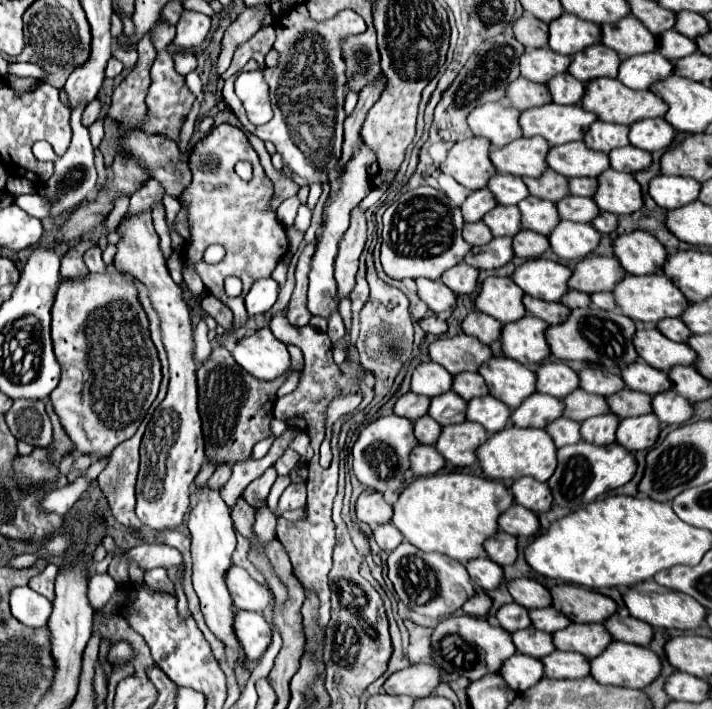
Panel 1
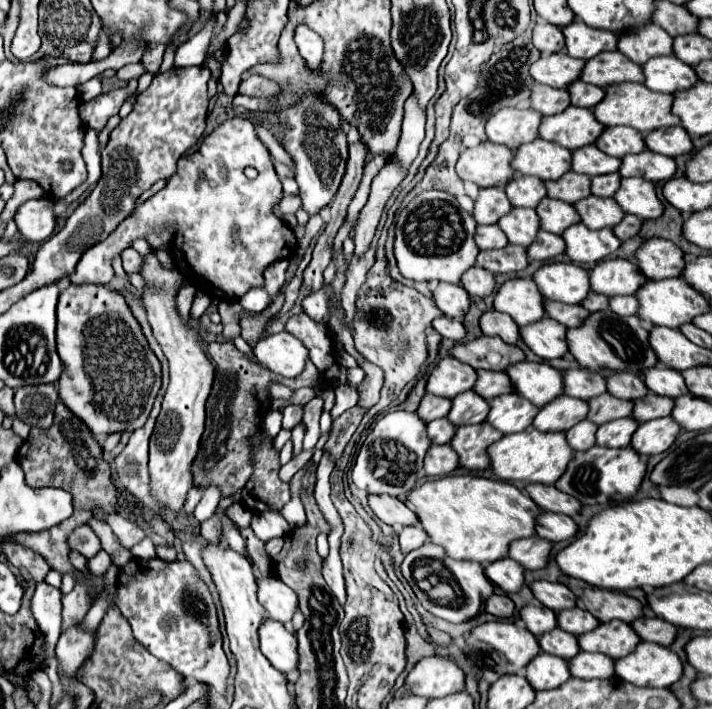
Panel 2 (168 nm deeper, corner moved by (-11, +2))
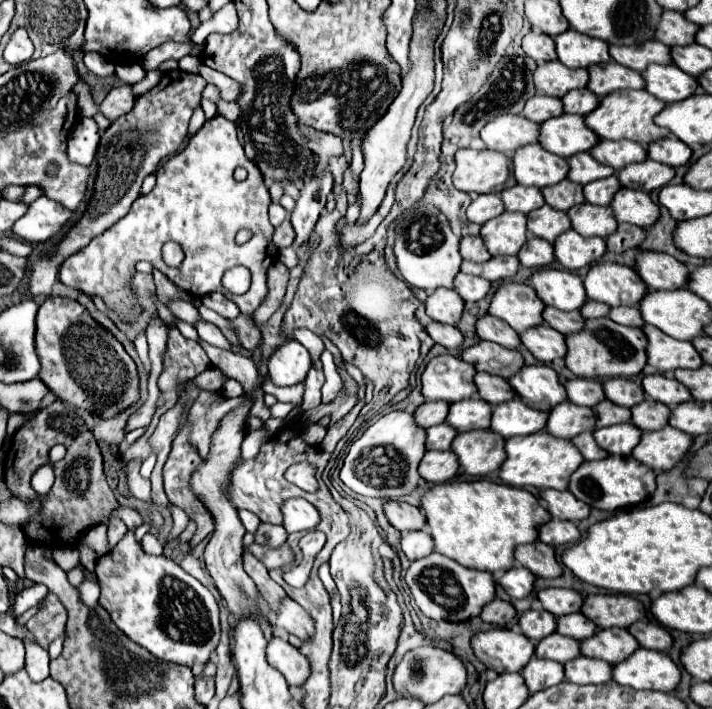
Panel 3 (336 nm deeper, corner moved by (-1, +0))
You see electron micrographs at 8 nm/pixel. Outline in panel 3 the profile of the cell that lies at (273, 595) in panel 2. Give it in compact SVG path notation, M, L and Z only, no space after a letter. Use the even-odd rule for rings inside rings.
M291 598L281 602L281 612L277 616L277 626L283 626L289 634L295 634L301 642L309 642L315 634L313 618Z

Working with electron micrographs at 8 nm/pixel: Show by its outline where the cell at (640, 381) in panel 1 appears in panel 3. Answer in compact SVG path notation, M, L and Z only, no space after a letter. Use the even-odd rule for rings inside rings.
M663 374L645 376L643 378L643 388L645 388L645 394L649 398L653 398L661 404L667 404L669 408L691 400L691 392L685 384L677 382L675 378L667 378Z

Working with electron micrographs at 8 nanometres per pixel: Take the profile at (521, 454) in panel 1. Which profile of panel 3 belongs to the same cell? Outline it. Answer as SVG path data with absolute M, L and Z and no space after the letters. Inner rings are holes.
M545 430L529 434L529 436L521 436L521 438L519 436L509 438L505 444L505 450L507 450L507 460L503 462L499 470L499 478L505 484L517 486L517 488L533 486L539 490L545 490L545 488L567 490L571 474L583 462L581 452L577 452L577 448L571 442L557 440L555 436L549 436Z

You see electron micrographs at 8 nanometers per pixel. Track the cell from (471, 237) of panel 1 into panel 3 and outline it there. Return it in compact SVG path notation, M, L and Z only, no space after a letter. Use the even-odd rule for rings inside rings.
M465 236L461 240L461 256L471 262L487 262L491 256L479 236Z

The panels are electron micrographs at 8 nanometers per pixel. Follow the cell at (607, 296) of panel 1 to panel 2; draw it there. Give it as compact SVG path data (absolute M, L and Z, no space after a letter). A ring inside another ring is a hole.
M613 296L613 298L609 298L609 302L611 302L611 310L615 314L623 314L623 316L635 314L635 310L639 306L635 302L635 296Z

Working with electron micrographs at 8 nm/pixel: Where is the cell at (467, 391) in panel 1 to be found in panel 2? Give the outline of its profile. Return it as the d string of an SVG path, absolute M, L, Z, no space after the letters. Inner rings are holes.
M479 370L477 372L477 382L473 386L473 390L485 398L487 402L499 394L507 394L513 392L511 380L505 372L493 372L493 370Z

